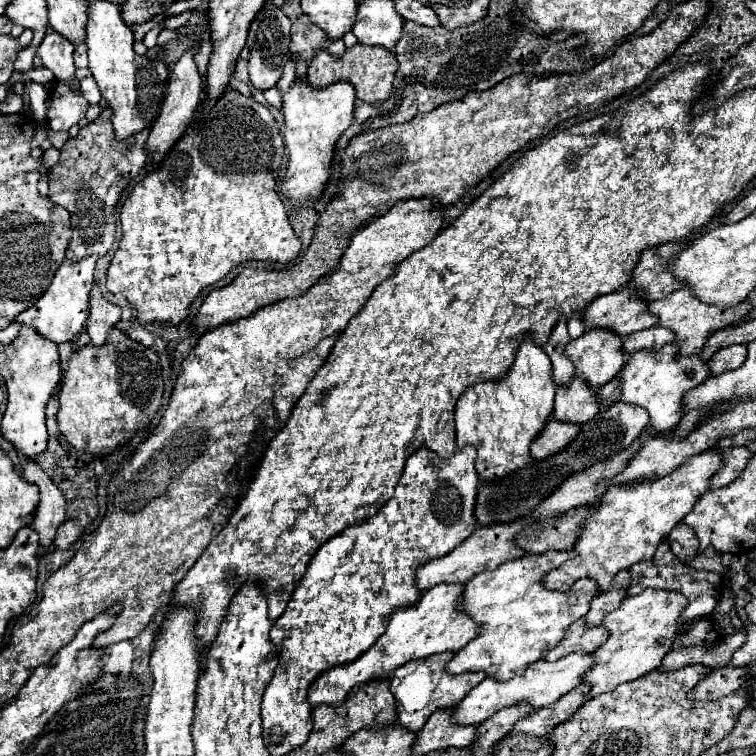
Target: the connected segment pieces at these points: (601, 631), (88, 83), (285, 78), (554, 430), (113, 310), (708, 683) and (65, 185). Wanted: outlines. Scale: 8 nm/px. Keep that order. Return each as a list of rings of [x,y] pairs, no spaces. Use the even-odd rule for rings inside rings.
[[[580,618],[578,622],[574,622],[568,630],[566,630],[566,638],[552,648],[546,658],[564,658],[572,652],[594,652],[602,640],[608,638],[608,630],[604,626],[596,626],[596,628],[588,628],[584,624],[584,618]]]
[[[92,76],[80,80],[80,90],[82,90],[82,96],[88,100],[88,104],[92,104],[92,106],[100,104],[100,90],[98,90]]]
[[[290,60],[290,62],[286,64],[286,68],[284,68],[284,74],[282,74],[282,80],[276,84],[276,88],[278,88],[280,92],[284,92],[284,90],[288,90],[288,88],[292,86],[292,82],[294,82],[294,78],[296,78],[294,66],[296,66],[296,62],[294,62],[294,60]]]
[[[550,420],[544,432],[532,444],[532,456],[536,460],[554,456],[556,452],[560,452],[560,448],[566,448],[578,436],[578,432],[580,432],[578,424],[564,424],[560,420]]]
[[[98,286],[90,292],[90,316],[88,316],[88,334],[92,338],[92,346],[102,346],[108,338],[108,332],[122,320],[122,310],[116,304],[110,304]]]
[[[726,666],[726,668],[712,670],[712,676],[706,676],[704,680],[700,680],[696,684],[690,698],[692,700],[718,700],[718,698],[724,698],[724,696],[736,692],[748,678],[750,678],[748,668]]]
[[[106,108],[96,122],[80,130],[78,138],[70,138],[60,150],[60,160],[50,168],[48,182],[52,198],[72,214],[74,236],[66,250],[66,258],[76,262],[84,256],[106,256],[116,238],[116,208],[124,188],[138,176],[146,164],[146,138],[148,128],[128,140],[116,140],[112,130],[112,112]]]

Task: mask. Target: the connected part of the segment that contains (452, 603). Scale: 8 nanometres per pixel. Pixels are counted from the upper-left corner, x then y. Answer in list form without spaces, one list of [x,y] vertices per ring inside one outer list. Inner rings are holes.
[[[438,584],[426,590],[418,604],[396,610],[390,616],[390,624],[386,632],[376,640],[376,644],[370,650],[366,650],[358,660],[330,668],[328,672],[318,676],[318,680],[308,690],[310,704],[320,706],[320,704],[342,702],[354,686],[374,678],[392,676],[396,668],[404,666],[410,660],[428,658],[432,654],[440,654],[448,650],[458,652],[460,648],[464,648],[472,638],[480,634],[480,624],[476,624],[468,614],[460,610],[462,594],[464,594],[464,584]]]

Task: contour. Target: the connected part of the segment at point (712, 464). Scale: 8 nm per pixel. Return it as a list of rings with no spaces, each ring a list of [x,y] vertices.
[[[712,448],[700,456],[694,456],[692,460],[676,468],[672,474],[660,480],[652,480],[652,484],[636,484],[636,488],[632,488],[632,484],[620,484],[608,488],[600,504],[596,506],[596,512],[588,516],[584,532],[580,534],[574,546],[576,558],[552,570],[544,578],[546,588],[570,592],[576,580],[592,578],[598,582],[600,590],[606,592],[612,584],[612,578],[620,570],[654,556],[658,544],[668,536],[668,532],[672,532],[672,528],[680,524],[682,518],[694,508],[696,500],[704,492],[708,492],[710,488],[708,480],[720,468],[722,468],[720,450]]]

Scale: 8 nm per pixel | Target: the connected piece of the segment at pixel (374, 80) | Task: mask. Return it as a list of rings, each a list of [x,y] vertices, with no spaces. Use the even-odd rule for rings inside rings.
[[[356,44],[356,46],[348,48],[344,52],[344,56],[340,56],[340,58],[334,58],[328,52],[318,52],[316,58],[308,66],[306,80],[314,88],[326,88],[330,84],[344,80],[356,88],[358,100],[362,100],[366,104],[378,104],[378,102],[388,100],[388,96],[392,94],[392,82],[394,82],[396,70],[398,70],[398,62],[392,52],[386,52],[384,48],[378,48],[378,46]]]

